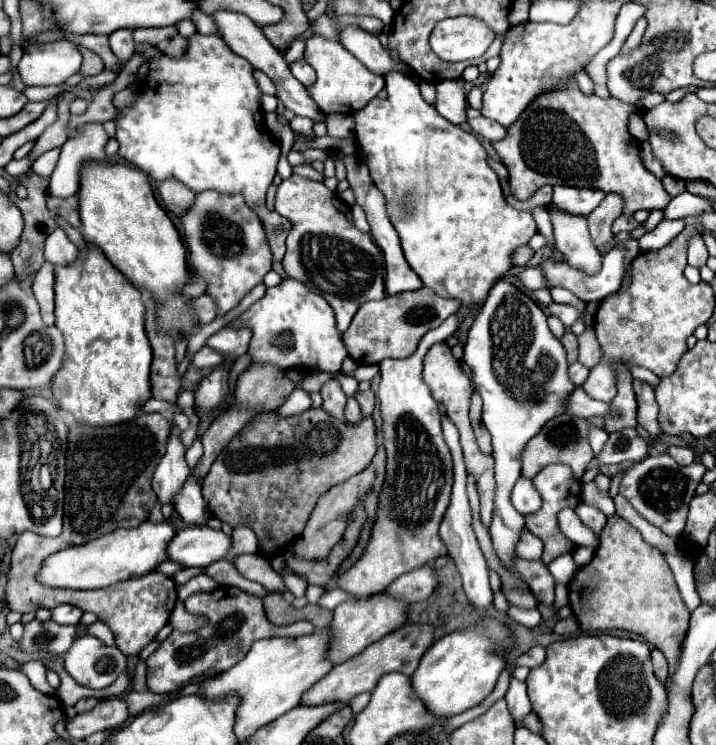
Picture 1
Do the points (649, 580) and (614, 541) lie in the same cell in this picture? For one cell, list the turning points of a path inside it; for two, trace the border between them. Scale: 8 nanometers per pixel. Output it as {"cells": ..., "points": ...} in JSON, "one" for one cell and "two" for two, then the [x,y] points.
{"cells":"one","points":[[633,557]]}

